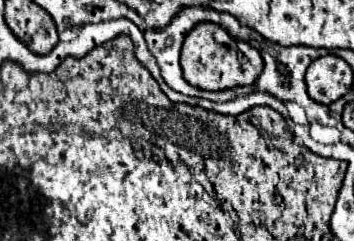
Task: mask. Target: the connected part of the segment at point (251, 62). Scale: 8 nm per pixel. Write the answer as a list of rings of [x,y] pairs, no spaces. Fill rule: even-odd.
[[[202,22],[202,24],[196,24],[188,32],[188,36],[182,44],[182,52],[180,52],[180,64],[182,64],[186,82],[190,82],[192,86],[202,88],[202,90],[226,90],[226,88],[234,88],[234,86],[254,84],[264,68],[264,60],[262,60],[260,52],[254,46],[250,46],[248,42],[242,42],[240,50],[214,42],[212,34],[216,28],[218,26],[212,22]]]

